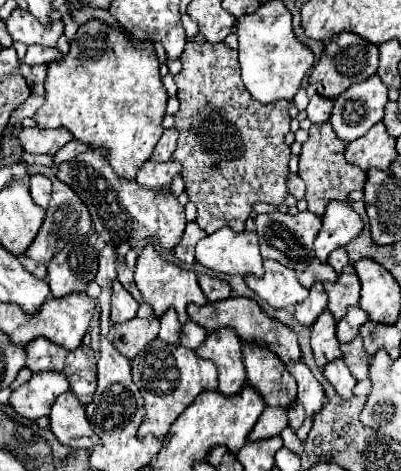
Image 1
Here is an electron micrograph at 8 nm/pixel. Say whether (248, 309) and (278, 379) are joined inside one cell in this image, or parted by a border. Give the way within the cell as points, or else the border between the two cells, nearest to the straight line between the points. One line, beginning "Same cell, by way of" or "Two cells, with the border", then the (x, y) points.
Two cells, with the border (242, 343), (251, 343), (268, 348), (268, 350), (271, 350), (273, 354), (276, 354), (277, 358), (285, 365)

